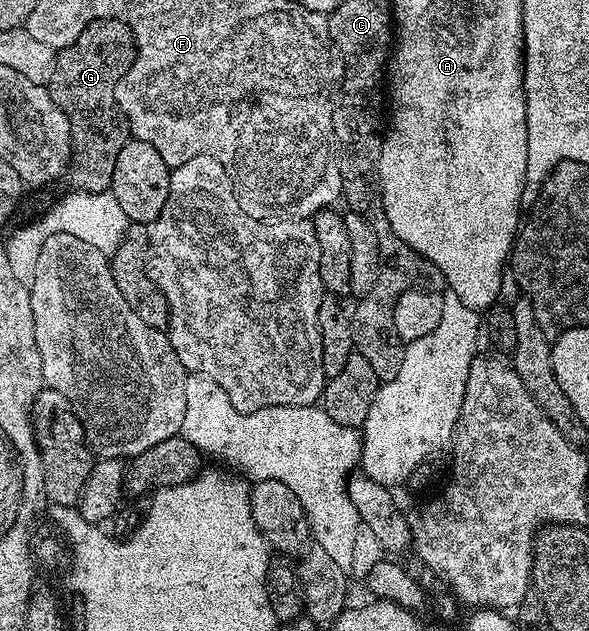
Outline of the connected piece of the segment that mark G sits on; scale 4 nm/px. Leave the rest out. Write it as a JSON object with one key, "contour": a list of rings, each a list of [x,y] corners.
{"contour":[[[95,18],[78,40],[56,55],[50,80],[46,83],[49,96],[62,108],[70,120],[72,161],[66,178],[77,190],[102,192],[111,190],[114,180],[114,163],[118,152],[130,141],[128,122],[120,113],[116,102],[116,85],[134,64],[136,37],[125,22],[116,18]]]}

